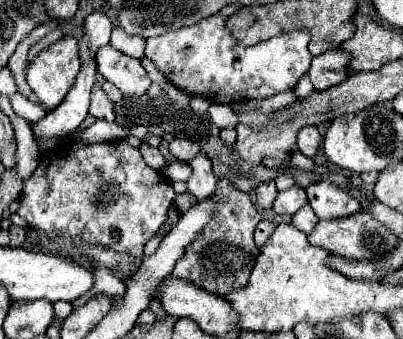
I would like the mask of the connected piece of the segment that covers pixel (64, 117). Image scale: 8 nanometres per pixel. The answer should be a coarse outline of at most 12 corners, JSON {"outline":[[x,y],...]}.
{"outline":[[84,26],[74,32],[82,68],[70,96],[38,122],[38,138],[74,132],[88,116],[96,60]]}

